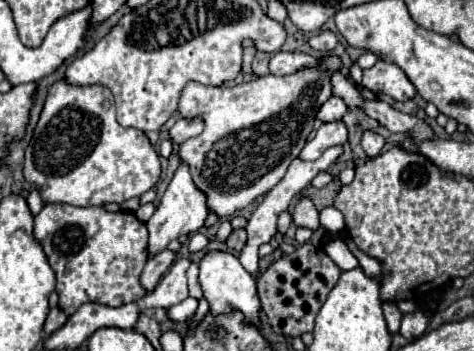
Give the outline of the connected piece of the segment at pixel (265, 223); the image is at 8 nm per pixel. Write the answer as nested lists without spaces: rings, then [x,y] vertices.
[[[333,146],[333,148],[327,148],[327,150],[321,154],[321,158],[315,160],[315,162],[305,162],[305,160],[301,160],[301,158],[295,158],[295,160],[291,162],[291,166],[289,166],[285,178],[283,178],[283,180],[265,196],[265,200],[257,206],[257,210],[253,212],[253,216],[251,216],[247,228],[245,228],[249,240],[247,240],[247,246],[243,248],[241,258],[239,258],[241,264],[243,264],[243,268],[245,268],[249,274],[255,274],[255,272],[257,272],[257,260],[259,260],[257,248],[259,248],[263,242],[269,242],[269,240],[273,238],[273,234],[275,234],[275,230],[277,230],[277,216],[279,216],[283,210],[287,210],[287,206],[291,204],[291,200],[293,200],[297,194],[301,194],[301,190],[303,190],[307,184],[311,184],[311,180],[313,180],[319,172],[327,170],[341,154],[343,154],[343,146]]]

